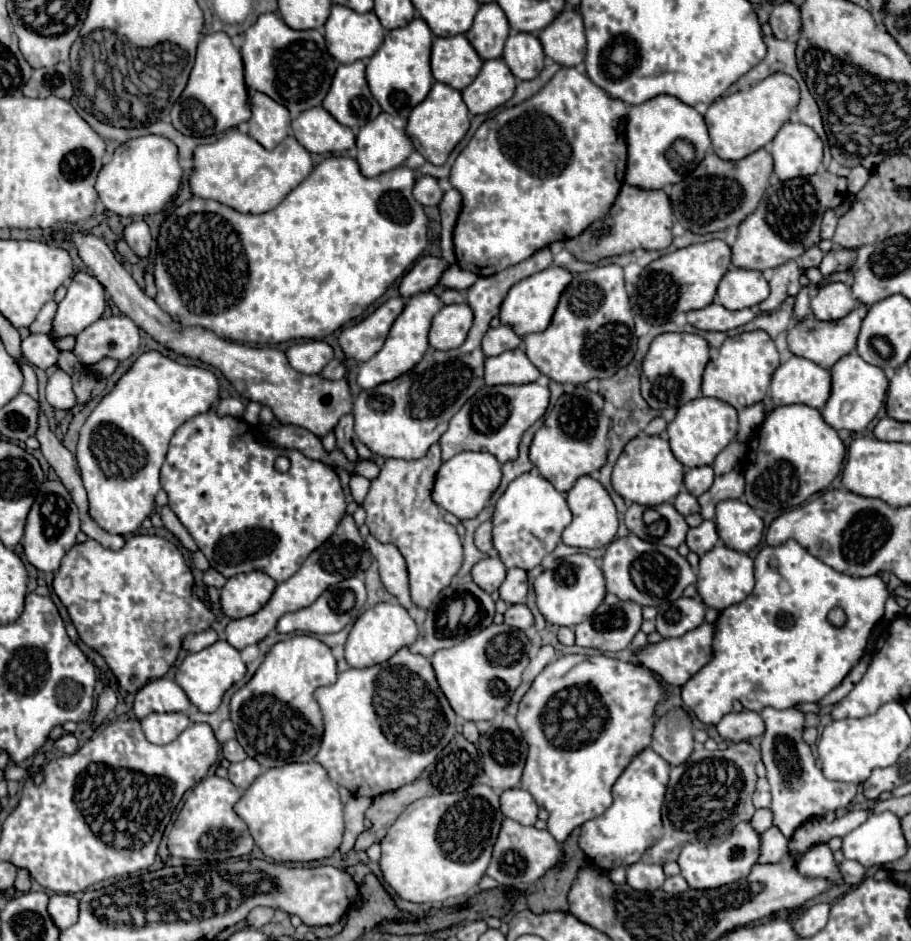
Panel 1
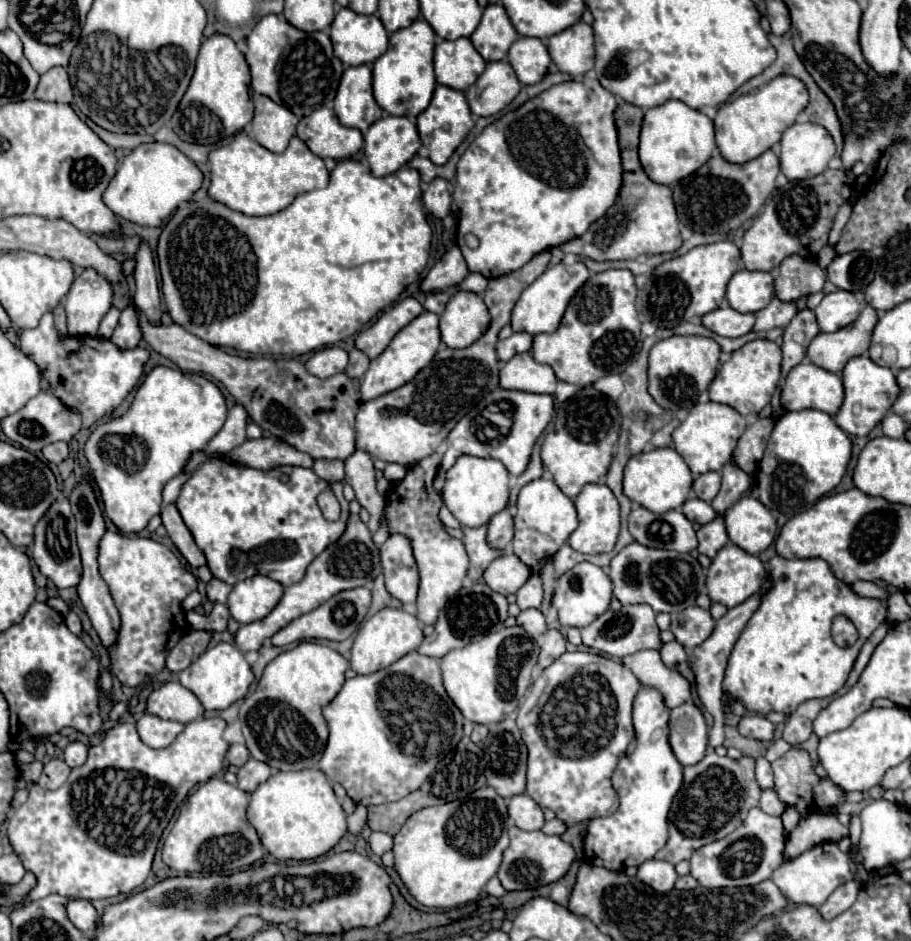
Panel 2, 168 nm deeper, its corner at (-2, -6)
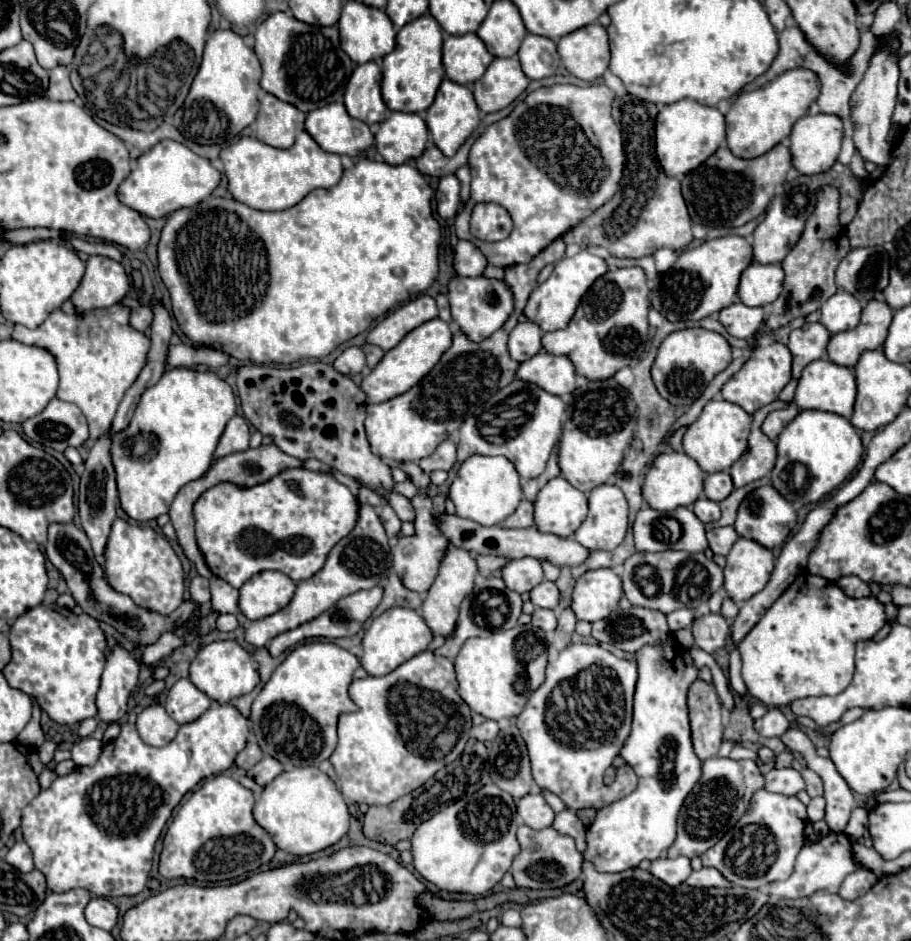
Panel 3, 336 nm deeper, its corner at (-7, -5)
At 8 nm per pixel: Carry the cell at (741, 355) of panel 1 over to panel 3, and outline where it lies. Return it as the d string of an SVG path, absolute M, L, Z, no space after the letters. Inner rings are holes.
M771 343L767 347L755 347L749 361L737 371L731 381L727 381L721 389L721 395L725 401L731 401L751 415L761 409L763 405L769 405L775 401L781 393L781 389L791 381L791 351L783 343Z

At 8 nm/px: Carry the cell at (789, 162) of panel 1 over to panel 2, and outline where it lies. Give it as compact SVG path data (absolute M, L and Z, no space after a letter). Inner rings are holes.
M792 124L780 140L780 170L788 180L806 180L818 176L828 168L828 160L834 156L832 136L818 124Z

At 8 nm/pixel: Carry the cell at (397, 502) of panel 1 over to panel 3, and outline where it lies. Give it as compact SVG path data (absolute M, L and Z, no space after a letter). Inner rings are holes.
M449 545L449 553L445 555L443 563L441 563L441 571L437 573L437 579L435 583L431 585L431 589L425 593L425 599L423 599L423 619L425 623L429 625L429 629L435 633L435 635L441 635L441 637L449 637L457 625L457 617L459 617L459 605L461 601L471 593L473 589L473 581L475 581L475 575L477 575L477 563L475 563L475 557L469 555L469 551L461 551L459 547L453 547Z

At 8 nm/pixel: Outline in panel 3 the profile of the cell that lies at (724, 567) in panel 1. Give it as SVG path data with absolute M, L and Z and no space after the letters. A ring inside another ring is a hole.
M739 537L727 555L725 591L735 603L743 603L759 593L775 567L773 551L757 541Z

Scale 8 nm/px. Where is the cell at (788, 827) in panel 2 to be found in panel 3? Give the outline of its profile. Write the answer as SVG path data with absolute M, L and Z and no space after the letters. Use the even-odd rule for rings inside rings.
M813 797L807 807L807 813L809 821L821 821L825 815L825 797Z

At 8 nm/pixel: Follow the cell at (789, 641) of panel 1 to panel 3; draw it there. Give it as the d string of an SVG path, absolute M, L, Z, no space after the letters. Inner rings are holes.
M805 571L765 611L759 623L739 643L743 659L741 677L747 685L747 691L767 707L789 705L793 699L803 699L803 697L839 695L851 683L855 671L855 643L871 639L883 625L885 625L885 611L875 597L851 599L835 583L829 583L827 579L809 575Z

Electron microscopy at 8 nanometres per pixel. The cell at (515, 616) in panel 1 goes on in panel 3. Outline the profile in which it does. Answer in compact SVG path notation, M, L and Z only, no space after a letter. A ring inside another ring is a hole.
M537 607L537 609L533 611L533 625L539 627L539 629L543 629L543 631L555 631L555 627L557 627L557 617L555 617L555 613L553 613L551 609L541 609L541 607Z

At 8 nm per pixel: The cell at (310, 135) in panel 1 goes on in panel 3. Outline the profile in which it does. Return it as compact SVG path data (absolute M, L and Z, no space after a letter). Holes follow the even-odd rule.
M329 103L309 111L305 129L327 153L357 157L373 145L369 125L349 117L343 103Z

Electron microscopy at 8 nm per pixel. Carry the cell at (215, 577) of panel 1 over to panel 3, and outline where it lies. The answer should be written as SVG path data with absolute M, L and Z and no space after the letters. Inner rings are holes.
M211 577L211 603L217 613L237 613L239 601L239 591L225 583L223 579Z

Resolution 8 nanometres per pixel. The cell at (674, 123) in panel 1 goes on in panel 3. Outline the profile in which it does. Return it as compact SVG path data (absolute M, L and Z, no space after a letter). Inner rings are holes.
M683 99L671 105L663 105L657 115L655 125L655 151L659 163L665 167L669 177L679 177L695 167L699 167L725 139L725 117L717 107L707 107L697 103L695 99Z

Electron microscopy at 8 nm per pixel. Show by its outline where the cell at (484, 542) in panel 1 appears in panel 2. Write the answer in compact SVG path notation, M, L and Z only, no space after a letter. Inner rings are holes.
M508 510L498 512L490 522L488 522L488 534L486 540L490 548L504 550L510 540L512 540L512 514Z

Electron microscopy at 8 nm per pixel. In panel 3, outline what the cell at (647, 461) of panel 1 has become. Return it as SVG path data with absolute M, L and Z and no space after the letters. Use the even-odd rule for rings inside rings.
M663 453L655 459L653 467L645 475L643 483L643 499L649 503L649 507L657 511L673 511L677 507L693 505L699 495L703 493L703 469L697 465L695 459L691 459L685 453Z

